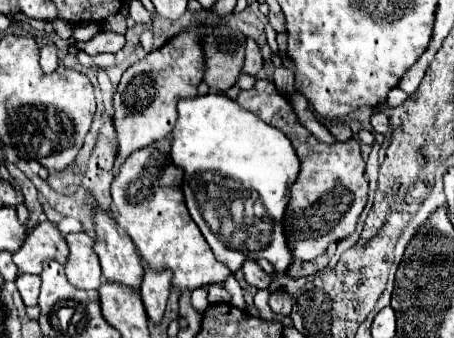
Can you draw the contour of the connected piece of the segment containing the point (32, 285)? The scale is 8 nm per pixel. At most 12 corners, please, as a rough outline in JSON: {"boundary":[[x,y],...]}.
{"boundary":[[18,274],[16,286],[26,306],[38,304],[40,276]]}

